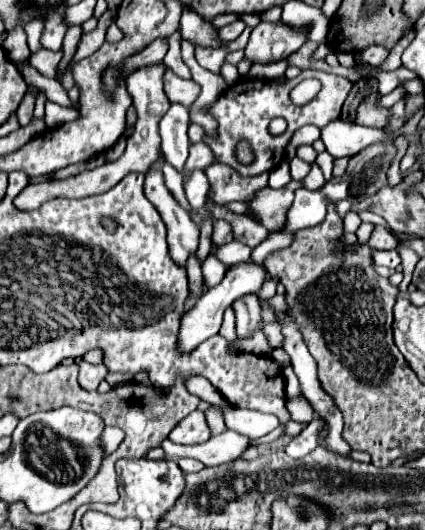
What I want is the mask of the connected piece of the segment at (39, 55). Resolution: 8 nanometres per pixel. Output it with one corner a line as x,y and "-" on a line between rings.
38,49
36,53
30,55
30,63
44,75
44,77
50,77
54,79
56,75
56,67
62,59
62,53
52,53
52,51
46,51
46,49

